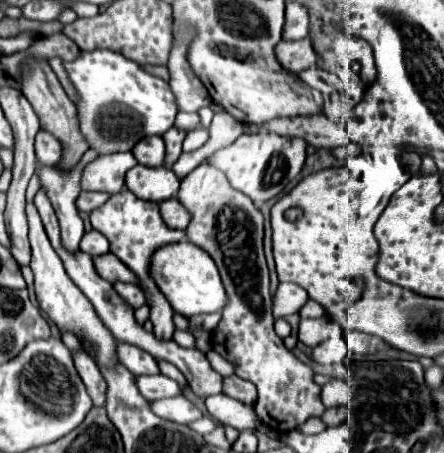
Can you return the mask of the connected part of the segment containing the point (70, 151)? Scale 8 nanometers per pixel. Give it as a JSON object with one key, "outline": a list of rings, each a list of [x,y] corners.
{"outline":[[[40,60],[30,62],[24,68],[22,94],[26,96],[26,100],[30,100],[32,108],[36,110],[36,114],[40,118],[40,126],[46,128],[50,134],[54,134],[62,142],[62,146],[66,146],[66,156],[62,156],[62,164],[54,164],[54,168],[62,168],[62,172],[70,172],[70,168],[74,168],[74,164],[78,164],[78,160],[82,158],[82,154],[88,148],[86,148],[86,140],[82,140],[82,132],[78,132],[76,106],[70,102],[64,88],[60,86],[56,74],[52,72],[52,68],[46,62],[40,62]]]}

